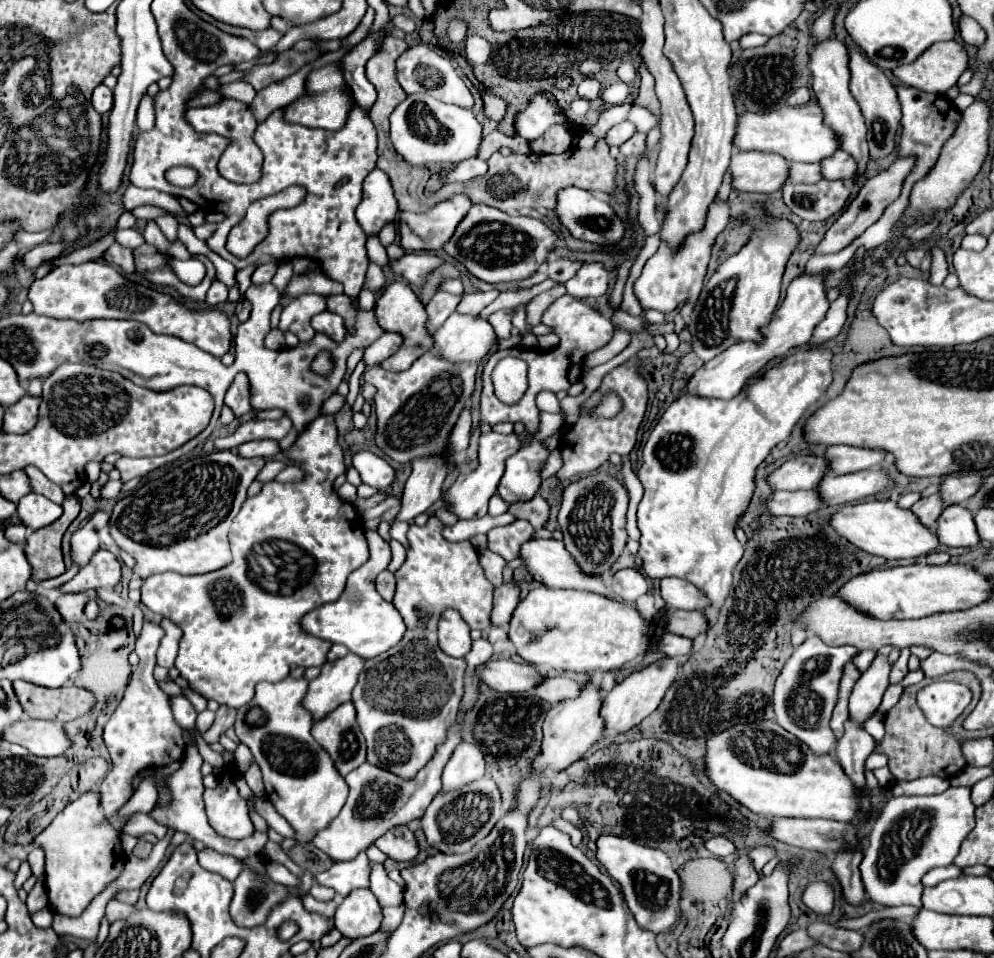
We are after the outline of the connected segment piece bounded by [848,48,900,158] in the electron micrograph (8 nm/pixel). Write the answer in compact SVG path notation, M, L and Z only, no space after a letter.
M848 48L848 68L850 68L850 92L858 100L862 114L868 126L868 146L872 158L884 158L896 148L896 130L900 126L900 104L896 96L896 88L888 80L888 76L872 64L866 56L862 56L856 48Z

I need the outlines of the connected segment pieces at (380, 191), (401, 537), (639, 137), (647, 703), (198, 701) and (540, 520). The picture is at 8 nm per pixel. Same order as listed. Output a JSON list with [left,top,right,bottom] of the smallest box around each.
[[356,168,396,234],[390,522,409,549],[620,132,646,156],[600,658,680,732],[182,689,207,713],[510,494,550,530]]

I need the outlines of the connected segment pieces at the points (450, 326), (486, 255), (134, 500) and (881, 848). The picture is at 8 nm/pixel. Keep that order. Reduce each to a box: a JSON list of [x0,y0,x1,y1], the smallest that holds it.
[[364,312,494,464],[444,206,558,284],[110,450,266,578],[860,786,974,906]]

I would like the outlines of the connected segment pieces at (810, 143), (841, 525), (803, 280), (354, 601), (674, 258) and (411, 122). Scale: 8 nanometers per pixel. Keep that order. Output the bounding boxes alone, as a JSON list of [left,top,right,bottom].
[[734,102,840,162],[830,500,940,560],[682,272,830,400],[300,530,404,658],[634,200,730,312],[390,94,482,166]]

